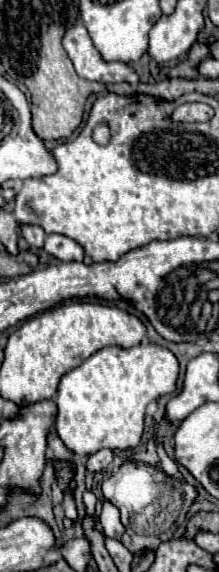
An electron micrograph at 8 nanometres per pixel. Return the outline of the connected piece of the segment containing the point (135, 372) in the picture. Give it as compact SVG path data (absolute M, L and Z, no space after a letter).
M154 343L104 347L62 377L56 393L58 437L76 455L90 455L104 447L136 447L144 431L146 405L166 393L174 393L178 371L180 365L174 353Z

